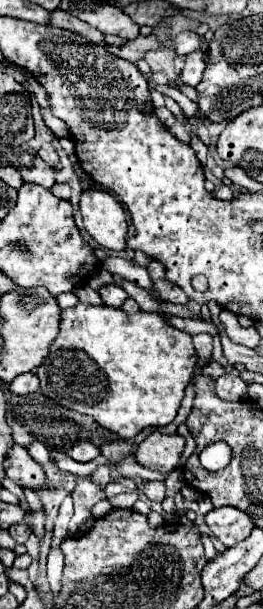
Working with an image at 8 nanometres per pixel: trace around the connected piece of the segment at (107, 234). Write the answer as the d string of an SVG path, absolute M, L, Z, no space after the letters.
M101 188L83 190L79 208L85 230L101 246L109 250L123 250L127 238L127 216L113 194Z

